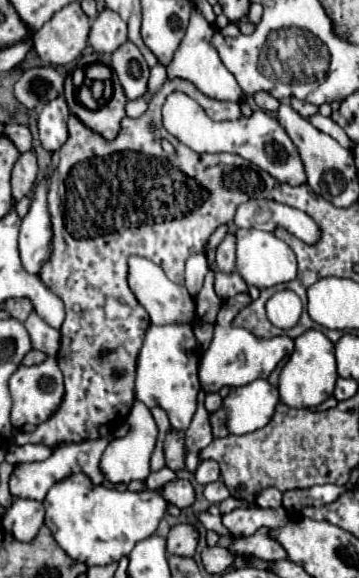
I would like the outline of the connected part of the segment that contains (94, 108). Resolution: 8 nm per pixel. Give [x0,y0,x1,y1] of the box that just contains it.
[65,53,127,141]

